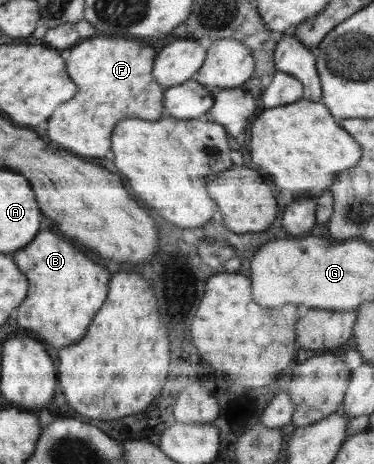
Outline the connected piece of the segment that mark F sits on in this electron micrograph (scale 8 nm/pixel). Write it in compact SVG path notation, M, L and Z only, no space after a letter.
M123 37L84 39L83 43L75 45L69 53L67 73L79 91L51 115L47 125L49 139L79 155L103 157L111 149L109 139L115 123L129 117L145 121L161 118L165 113L164 89L151 77L155 57L151 47L127 41Z

